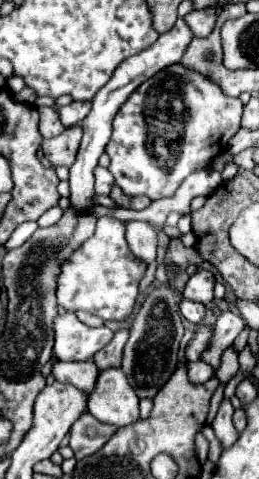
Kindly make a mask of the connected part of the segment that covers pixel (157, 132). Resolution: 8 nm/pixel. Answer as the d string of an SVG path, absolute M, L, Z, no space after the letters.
M172 64L140 84L132 96L120 106L114 118L114 130L110 142L106 144L106 154L110 156L108 170L114 174L116 184L128 196L150 196L158 200L162 196L172 196L186 176L196 172L200 164L210 162L218 154L226 152L228 140L238 132L242 118L240 98L226 96L218 84L212 84L206 76L182 68L182 64Z

